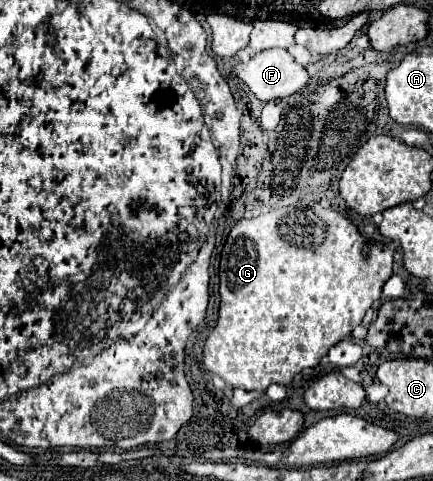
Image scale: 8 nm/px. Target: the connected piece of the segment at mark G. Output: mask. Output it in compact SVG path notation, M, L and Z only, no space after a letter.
M291 203L279 209L273 209L261 217L253 219L241 219L227 235L227 241L221 251L221 263L219 263L219 295L221 295L221 307L219 307L219 319L215 329L209 333L203 345L203 365L207 371L219 375L229 387L243 387L247 391L265 393L271 383L289 385L297 373L301 373L305 367L315 367L323 355L327 355L329 347L339 343L339 339L345 339L351 335L353 327L361 323L367 309L381 297L383 283L393 275L393 251L387 245L381 243L367 243L363 235L357 231L357 227L337 213L331 207L325 207L321 203Z

